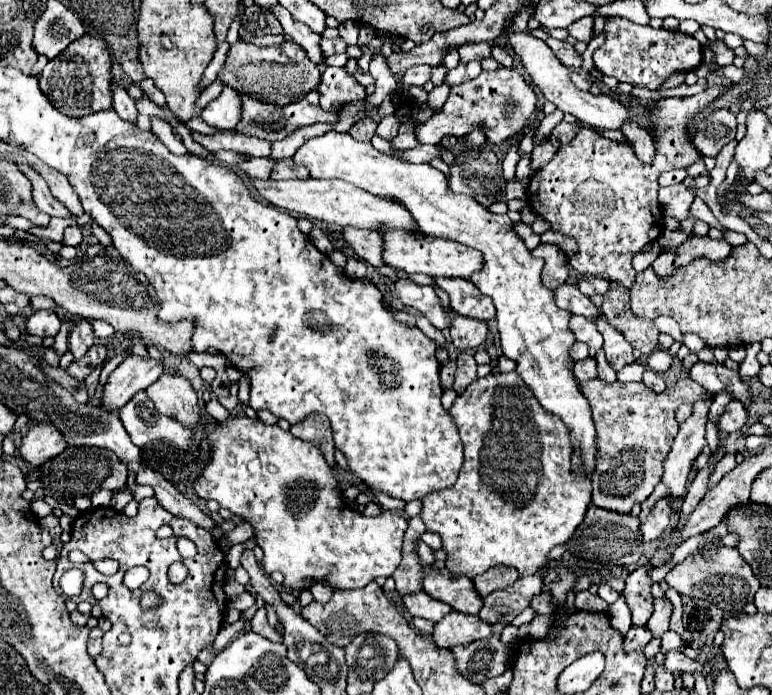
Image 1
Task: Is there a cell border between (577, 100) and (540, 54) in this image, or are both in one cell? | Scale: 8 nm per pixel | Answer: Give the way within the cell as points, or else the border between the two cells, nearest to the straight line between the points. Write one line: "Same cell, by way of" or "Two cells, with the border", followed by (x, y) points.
Same cell, by way of (552, 79)

